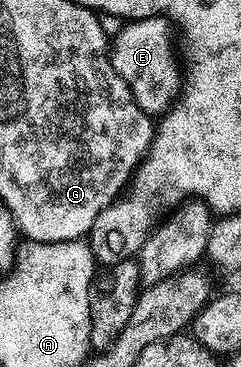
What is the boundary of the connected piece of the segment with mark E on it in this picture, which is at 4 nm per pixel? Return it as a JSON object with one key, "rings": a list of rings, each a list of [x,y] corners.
{"rings":[[[150,16],[122,25],[109,48],[111,64],[117,74],[128,83],[137,106],[152,118],[162,117],[181,95],[181,68],[175,57],[175,44],[171,41],[173,25],[165,16]]]}

